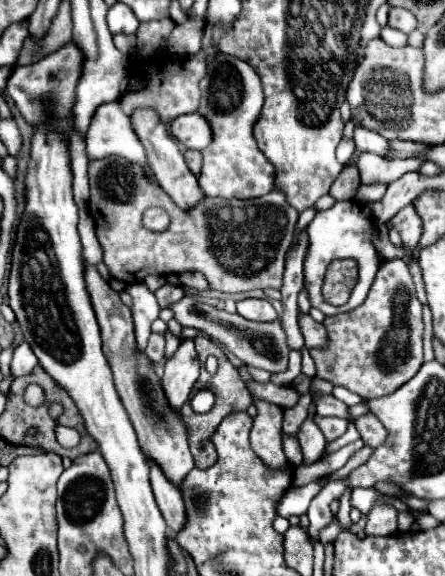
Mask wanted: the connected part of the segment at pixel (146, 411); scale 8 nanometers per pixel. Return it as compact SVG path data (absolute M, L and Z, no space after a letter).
M84 261L84 271L86 289L102 331L102 349L114 373L114 383L120 401L126 407L130 421L138 433L140 447L144 453L150 453L150 457L154 457L158 465L162 465L162 471L166 471L170 481L182 485L182 477L186 477L186 473L194 469L194 459L190 455L186 439L186 425L180 417L174 417L174 409L166 405L166 397L162 397L160 381L152 371L148 357L138 357L138 353L134 353L134 323L130 317L130 309L120 301L118 293L108 285L108 281L102 279L96 265Z

